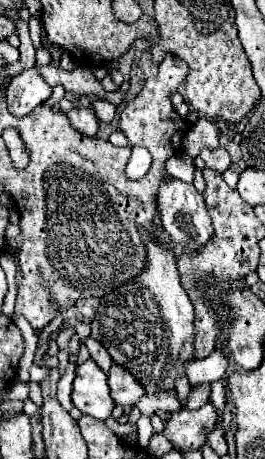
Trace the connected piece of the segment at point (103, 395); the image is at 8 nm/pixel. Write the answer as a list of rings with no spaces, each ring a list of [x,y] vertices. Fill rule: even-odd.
[[[91,358],[77,366],[71,398],[83,414],[89,414],[97,420],[107,420],[115,406],[109,396],[107,376],[101,372],[101,368],[97,368],[97,364],[93,364]]]

